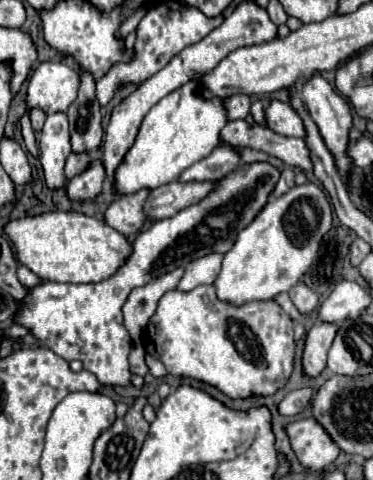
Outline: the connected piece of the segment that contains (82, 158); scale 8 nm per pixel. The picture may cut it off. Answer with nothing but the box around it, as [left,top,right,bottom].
[65,154,93,180]

